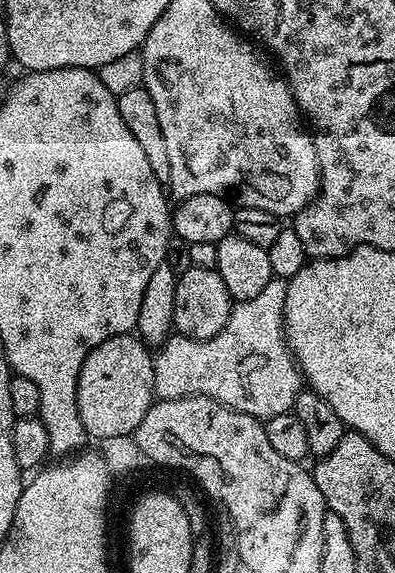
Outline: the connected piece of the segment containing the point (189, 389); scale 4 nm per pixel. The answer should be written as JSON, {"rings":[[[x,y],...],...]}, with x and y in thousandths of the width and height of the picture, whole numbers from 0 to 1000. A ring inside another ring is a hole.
{"rings":[[[701,485],[684,489],[678,499],[668,499],[668,506],[658,506],[658,513],[648,513],[648,520],[628,520],[625,524],[600,525],[582,539],[582,553],[567,569],[567,576],[557,576],[557,583],[547,583],[524,593],[489,593],[473,586],[456,586],[448,583],[433,585],[430,592],[418,600],[397,609],[390,621],[390,688],[400,698],[443,698],[446,695],[476,695],[478,691],[524,691],[539,698],[552,698],[562,705],[575,705],[580,712],[603,712],[608,702],[590,691],[582,682],[590,681],[592,670],[582,663],[572,663],[565,670],[532,670],[532,621],[542,628],[554,628],[562,635],[605,635],[608,640],[623,642],[623,705],[618,705],[620,717],[633,721],[638,729],[661,733],[666,736],[699,729],[699,723],[719,723],[737,717],[744,710],[744,698],[754,693],[759,679],[767,675],[770,665],[765,651],[754,647],[754,637],[744,634],[744,621],[734,614],[734,606],[724,600],[724,574],[714,569],[714,550],[719,548],[719,520],[724,518],[727,490],[706,489]]]}

